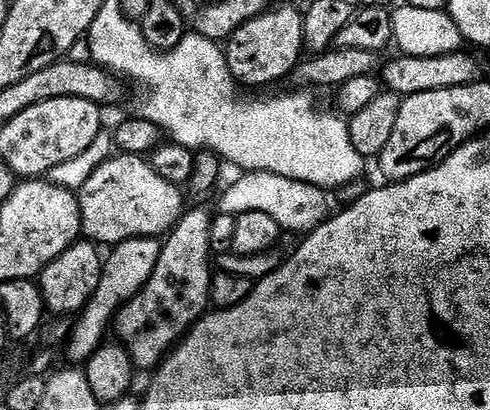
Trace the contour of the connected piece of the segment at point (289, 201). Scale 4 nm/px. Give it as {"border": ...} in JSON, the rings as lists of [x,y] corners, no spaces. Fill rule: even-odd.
{"border":[[[269,171],[245,172],[222,196],[218,211],[238,217],[243,213],[259,212],[275,218],[282,231],[308,234],[325,222],[328,217],[326,191],[297,179],[283,178]]]}

